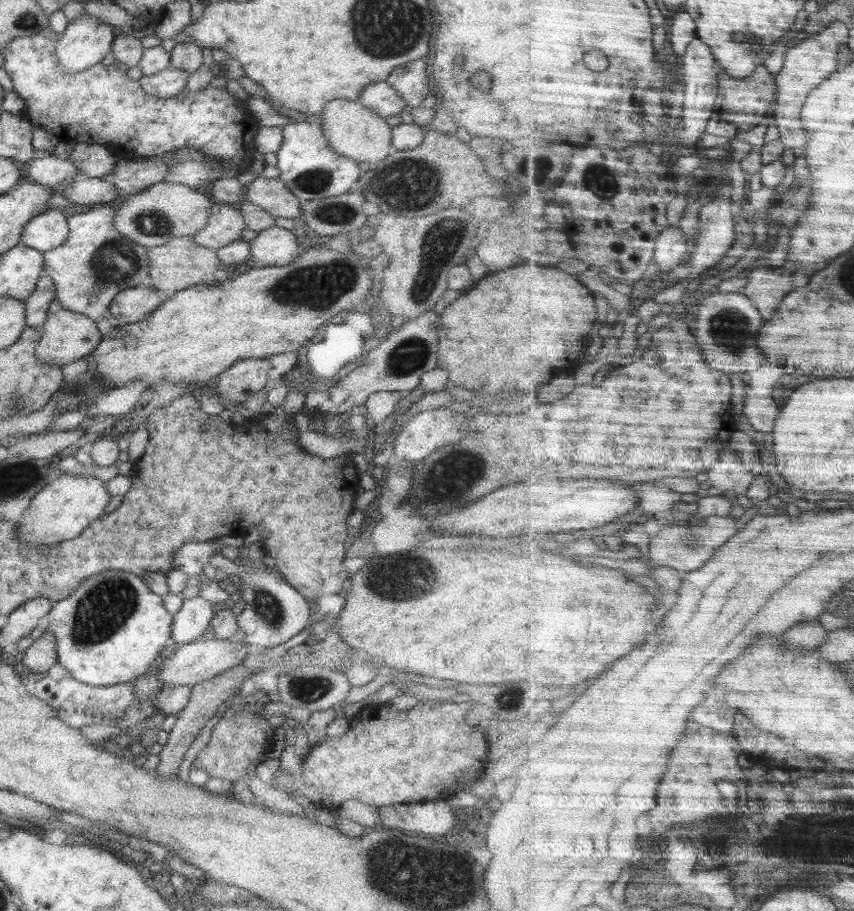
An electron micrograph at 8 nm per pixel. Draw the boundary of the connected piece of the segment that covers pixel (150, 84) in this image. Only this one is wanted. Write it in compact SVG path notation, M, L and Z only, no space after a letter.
M168 68L161 70L158 74L143 76L139 82L144 92L154 94L158 98L170 98L177 96L188 82L188 72L178 68Z

